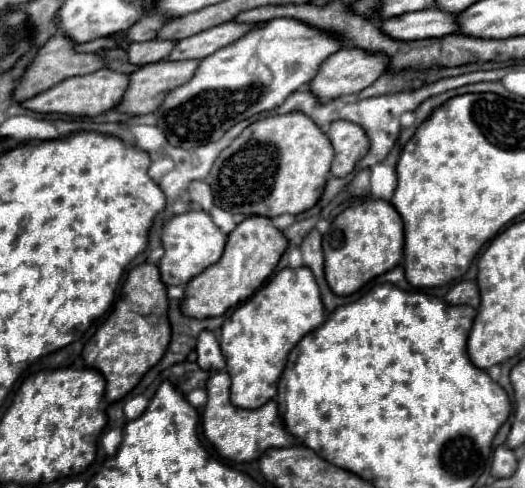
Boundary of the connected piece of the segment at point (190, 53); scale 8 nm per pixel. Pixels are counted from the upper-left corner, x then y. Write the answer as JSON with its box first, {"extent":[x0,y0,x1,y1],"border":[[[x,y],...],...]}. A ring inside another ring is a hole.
{"extent":[169,20,263,60],"border":[[[235,20],[219,24],[215,28],[189,36],[185,40],[179,40],[169,58],[171,60],[189,60],[189,58],[201,60],[203,56],[211,56],[211,52],[217,52],[219,48],[233,44],[235,40],[239,40],[239,36],[243,36],[243,32],[249,32],[251,28],[261,28],[261,26],[263,24],[239,24]]]}

